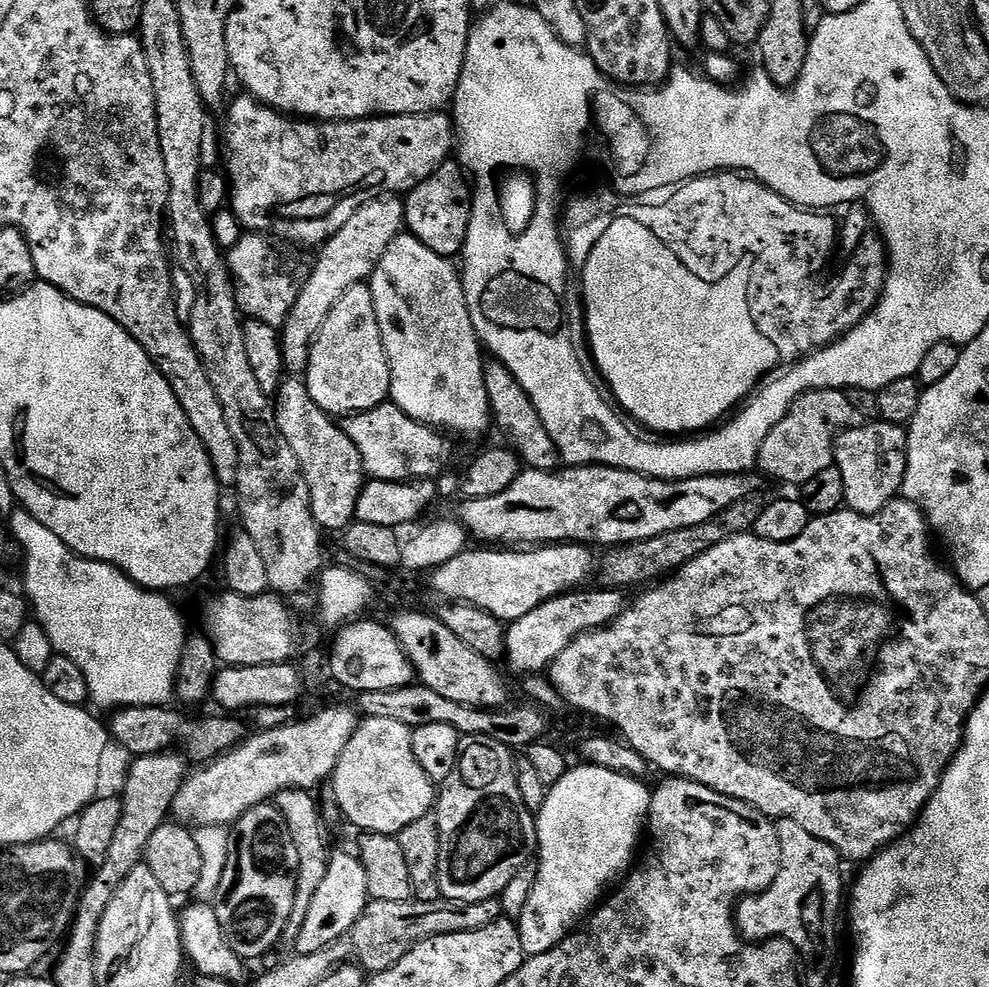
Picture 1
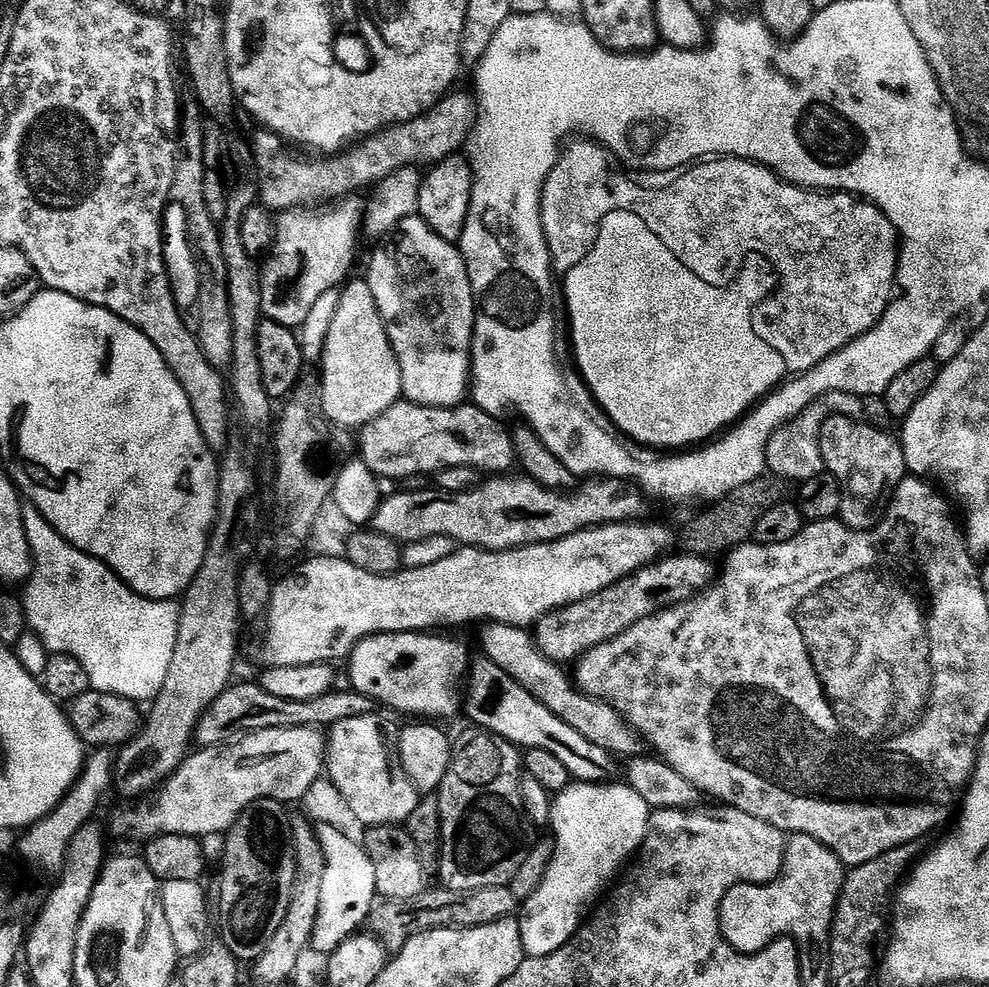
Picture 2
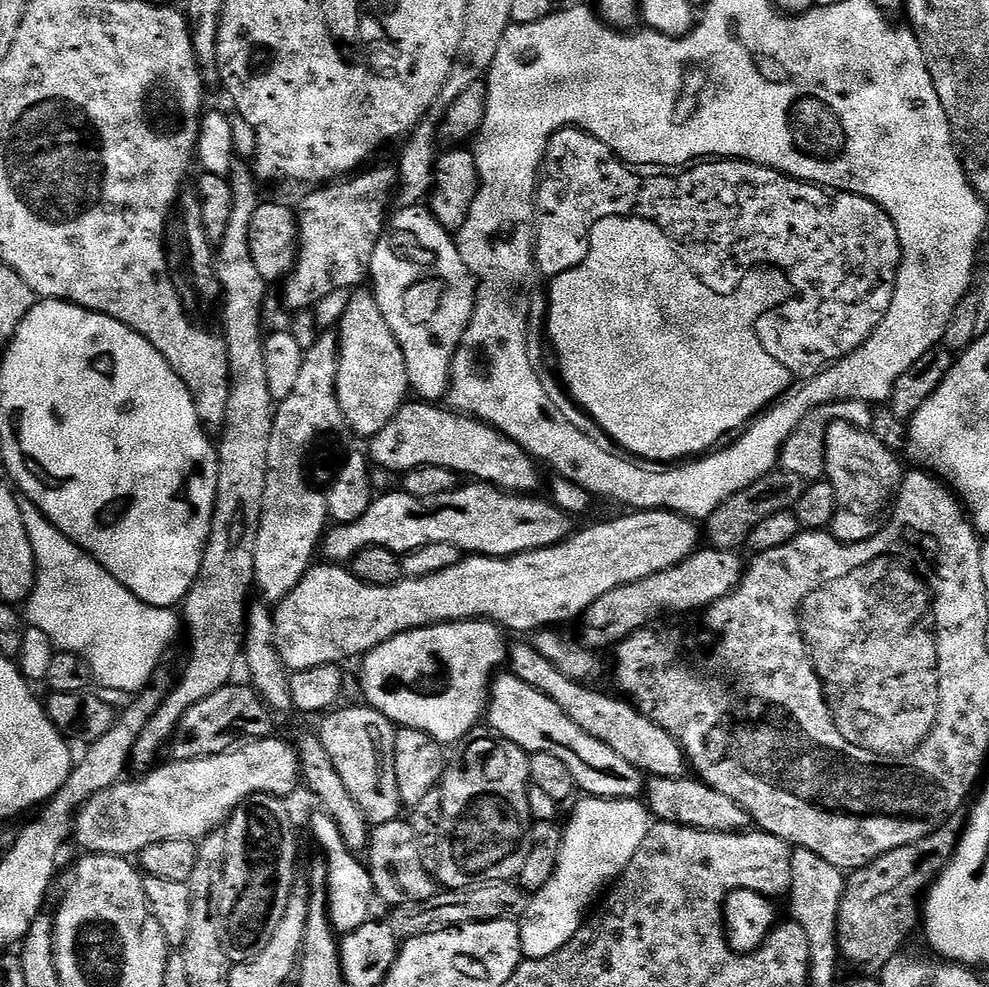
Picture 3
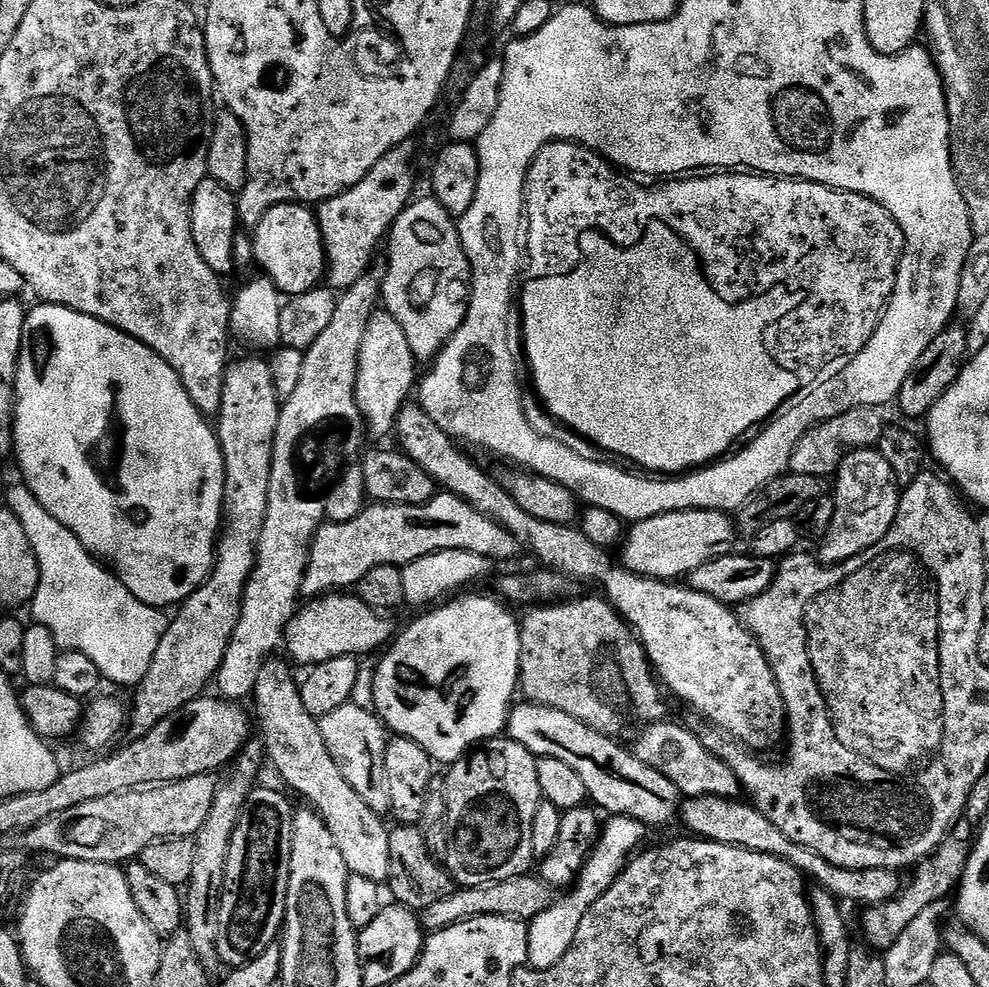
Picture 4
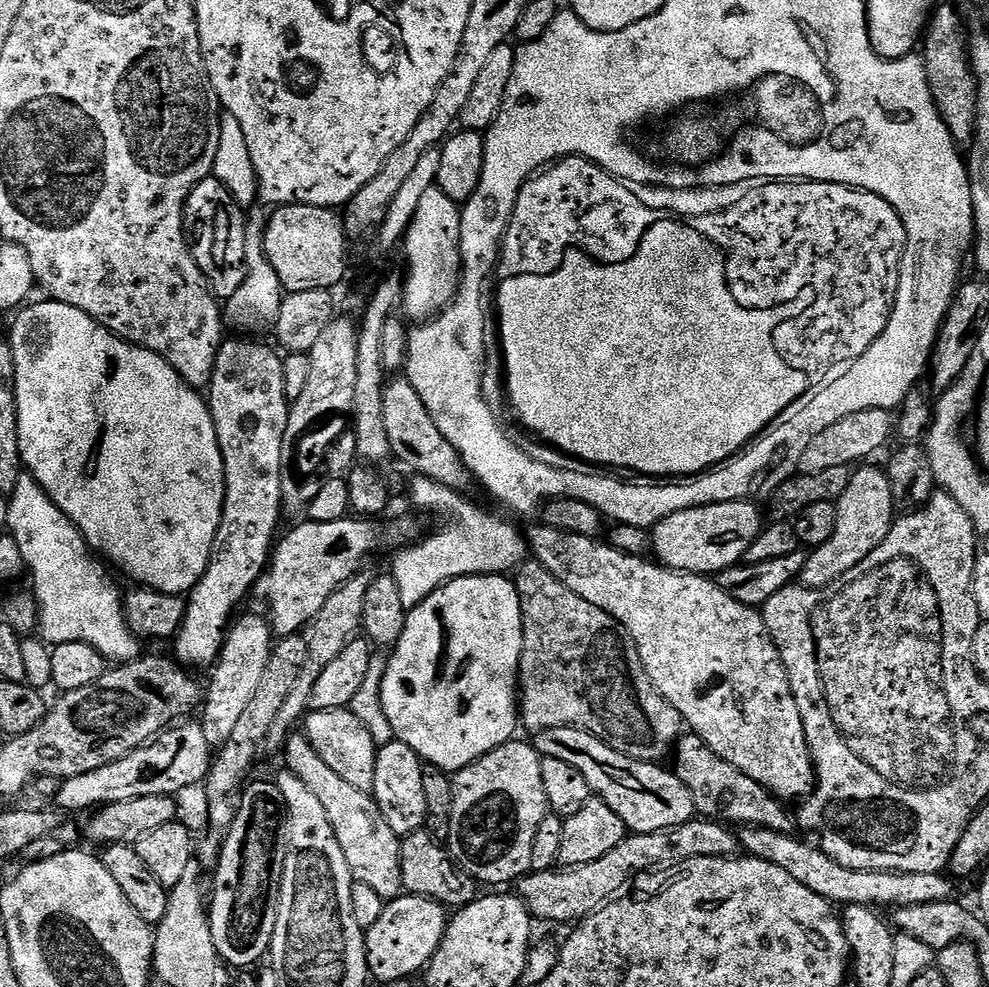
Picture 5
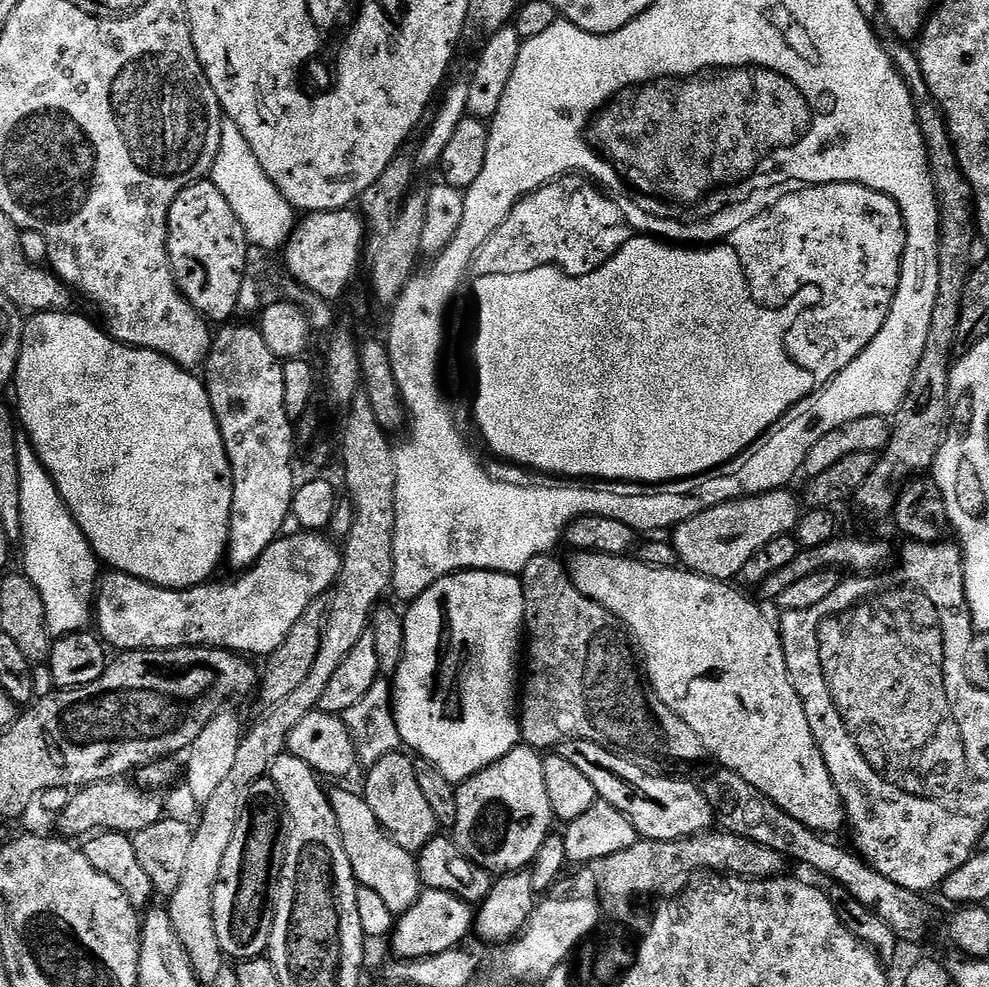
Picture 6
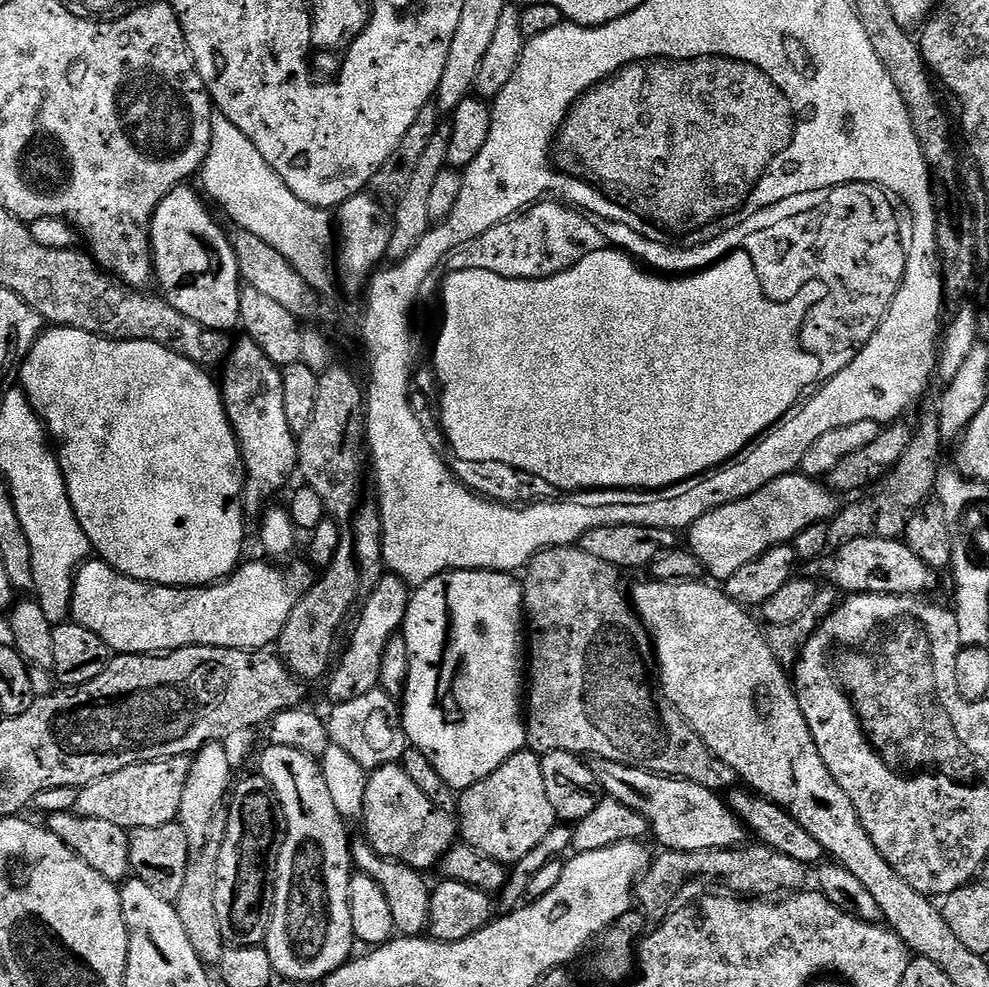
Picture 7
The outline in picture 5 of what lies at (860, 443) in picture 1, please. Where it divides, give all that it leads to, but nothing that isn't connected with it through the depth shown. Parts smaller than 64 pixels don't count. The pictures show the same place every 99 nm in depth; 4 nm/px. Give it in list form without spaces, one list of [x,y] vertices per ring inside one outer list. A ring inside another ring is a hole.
[[[860,466],[853,471],[850,486],[846,486],[846,490],[842,490],[839,500],[835,503],[838,510],[838,523],[834,526],[834,534],[830,537],[830,542],[822,542],[822,546],[808,552],[799,578],[799,583],[803,584],[805,588],[825,588],[830,586],[830,582],[838,582],[838,578],[842,578],[842,574],[848,573],[849,570],[854,570],[854,566],[858,566],[858,562],[862,562],[862,558],[874,554],[874,550],[878,550],[878,546],[882,546],[882,542],[886,542],[886,534],[890,534],[894,523],[894,515],[892,516],[894,505],[887,471],[883,467],[864,467],[868,466]]]

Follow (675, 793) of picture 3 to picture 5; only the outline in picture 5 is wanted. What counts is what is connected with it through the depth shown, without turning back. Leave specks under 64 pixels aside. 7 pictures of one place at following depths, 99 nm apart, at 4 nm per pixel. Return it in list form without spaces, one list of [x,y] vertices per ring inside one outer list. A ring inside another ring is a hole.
[[[744,826],[738,832],[738,844],[747,855],[756,856],[759,860],[782,866],[786,874],[798,878],[802,886],[814,890],[826,898],[833,906],[860,904],[875,906],[877,909],[895,910],[906,906],[922,906],[930,902],[942,902],[953,899],[953,881],[944,872],[934,874],[914,874],[913,872],[879,872],[878,870],[850,870],[842,862],[834,862],[830,854],[821,852],[815,843],[807,844],[799,840],[796,834]]]

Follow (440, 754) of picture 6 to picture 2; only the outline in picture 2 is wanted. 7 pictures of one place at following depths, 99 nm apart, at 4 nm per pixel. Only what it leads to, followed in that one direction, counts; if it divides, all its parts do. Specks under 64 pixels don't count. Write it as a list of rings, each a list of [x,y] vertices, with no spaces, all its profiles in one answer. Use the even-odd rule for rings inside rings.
[[[381,632],[378,636],[365,636],[363,640],[357,644],[351,656],[347,657],[348,676],[352,679],[351,687],[357,692],[361,692],[363,696],[369,696],[371,700],[376,701],[377,705],[393,708],[396,712],[409,712],[412,718],[440,718],[436,716],[452,716],[458,712],[458,696],[456,700],[456,660],[452,657],[452,648],[443,640],[440,634],[425,634],[423,632]]]

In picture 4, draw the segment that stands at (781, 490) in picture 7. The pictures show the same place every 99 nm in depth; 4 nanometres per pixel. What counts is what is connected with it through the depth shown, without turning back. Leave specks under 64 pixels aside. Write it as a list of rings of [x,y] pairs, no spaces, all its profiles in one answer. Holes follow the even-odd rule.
[[[695,508],[694,510],[682,510],[670,514],[658,514],[658,518],[635,521],[627,529],[622,541],[622,549],[624,548],[624,560],[622,562],[625,567],[640,576],[648,576],[651,580],[676,582],[681,578],[691,576],[694,570],[698,570],[698,566],[702,566],[719,556],[728,555],[737,547],[736,536],[738,537],[736,521],[727,512]]]

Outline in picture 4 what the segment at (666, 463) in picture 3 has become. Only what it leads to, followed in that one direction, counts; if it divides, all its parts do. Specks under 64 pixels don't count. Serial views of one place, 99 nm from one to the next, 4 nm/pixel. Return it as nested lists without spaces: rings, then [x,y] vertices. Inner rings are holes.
[[[780,400],[780,404],[776,404],[776,408],[772,408],[772,412],[768,412],[768,416],[760,416],[760,420],[756,420],[756,424],[748,424],[748,428],[744,428],[744,432],[734,434],[729,431],[726,439],[721,443],[720,448],[716,452],[716,456],[708,456],[708,460],[696,460],[693,464],[684,464],[684,468],[652,468],[652,464],[644,464],[644,460],[636,460],[636,456],[624,456],[624,452],[616,452],[616,448],[604,448],[604,444],[600,444],[600,440],[592,440],[592,436],[588,436],[588,432],[580,432],[580,428],[576,428],[576,424],[568,424],[568,420],[564,420],[564,416],[556,416],[548,414],[553,420],[554,426],[560,428],[560,432],[568,432],[574,440],[578,440],[578,444],[584,444],[584,448],[592,450],[591,463],[604,464],[604,468],[616,468],[616,472],[624,472],[624,476],[633,476],[635,480],[649,480],[651,484],[680,484],[680,480],[692,480],[692,476],[703,474],[703,472],[712,472],[712,468],[720,468],[720,464],[728,464],[735,456],[741,455],[748,451],[752,444],[756,444],[756,440],[760,440],[760,436],[764,436],[772,428],[772,424],[776,424],[776,420],[782,419],[788,412],[788,404],[784,404],[784,400]]]

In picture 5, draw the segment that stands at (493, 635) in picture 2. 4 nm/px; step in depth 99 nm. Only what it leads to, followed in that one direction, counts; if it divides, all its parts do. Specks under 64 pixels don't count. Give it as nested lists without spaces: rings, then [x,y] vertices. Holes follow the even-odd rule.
[[[694,734],[681,735],[674,749],[674,760],[675,756],[676,777],[684,783],[686,790],[690,790],[694,798],[694,806],[701,817],[723,822],[728,826],[769,828],[787,833],[793,831],[793,813],[791,816],[784,809],[787,807],[758,782],[754,782],[754,778],[742,774],[742,770],[730,766],[730,762],[718,758],[718,754],[714,754],[714,750],[710,750],[710,746],[702,742],[702,738]]]

